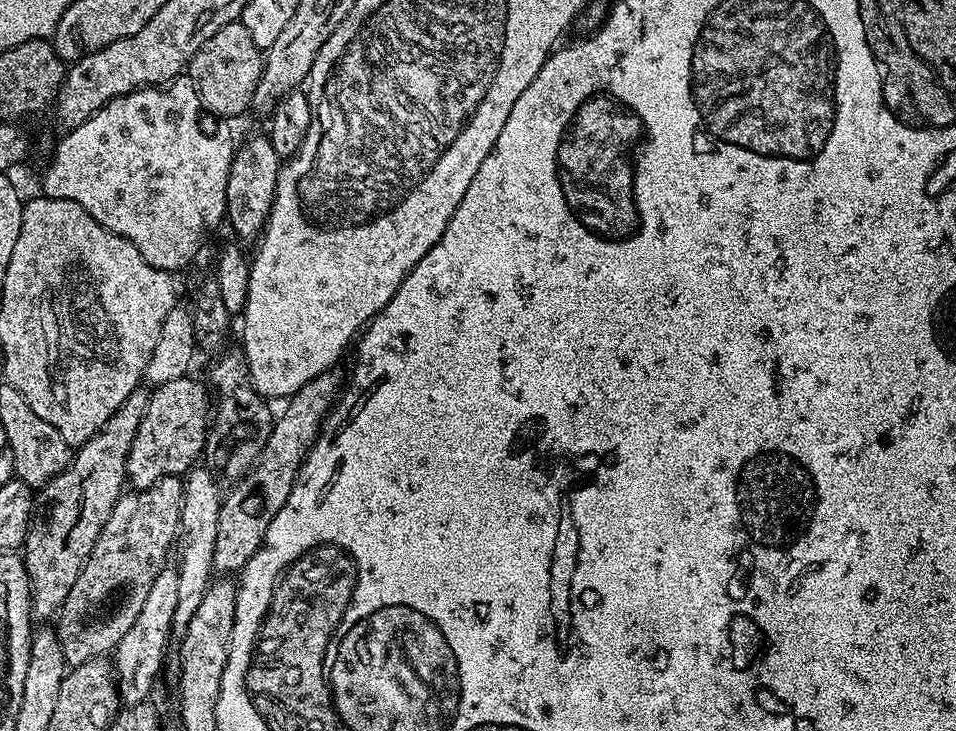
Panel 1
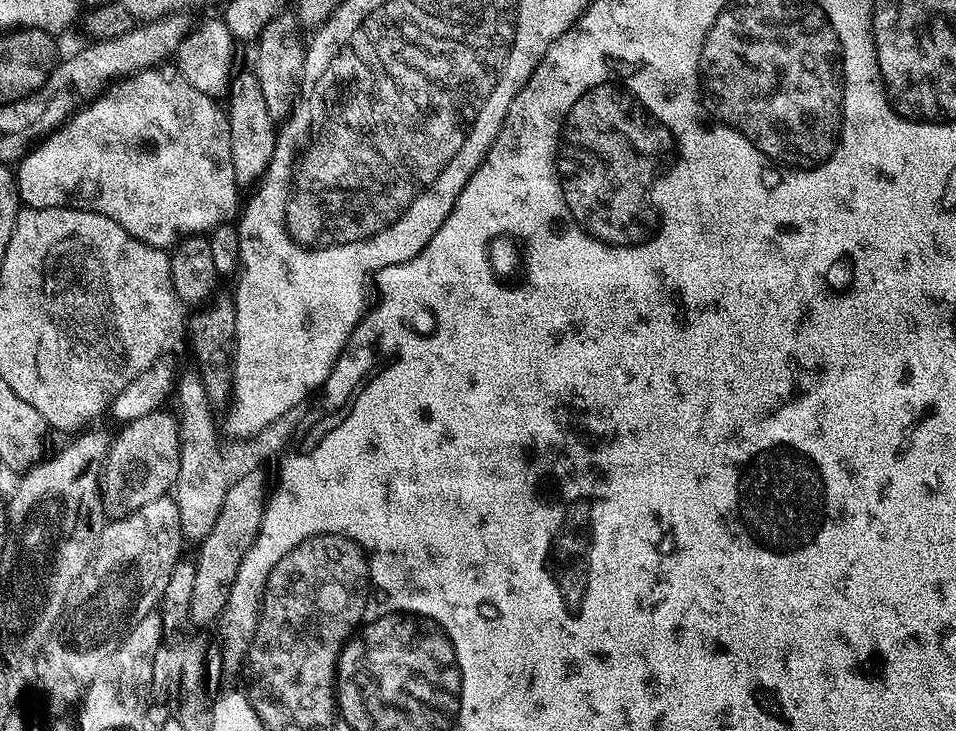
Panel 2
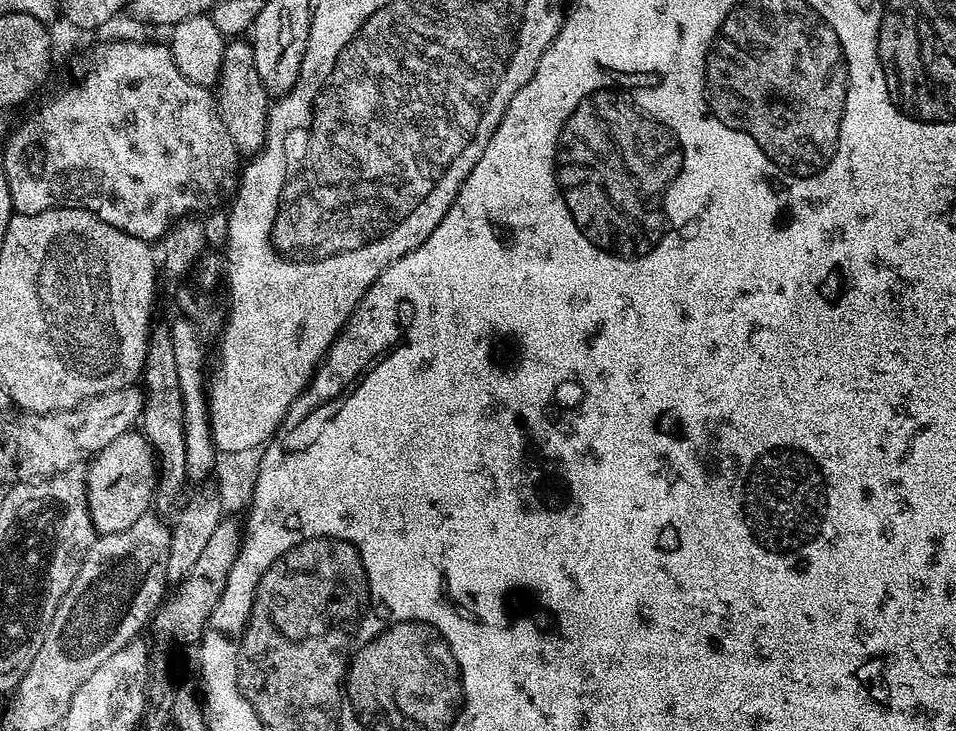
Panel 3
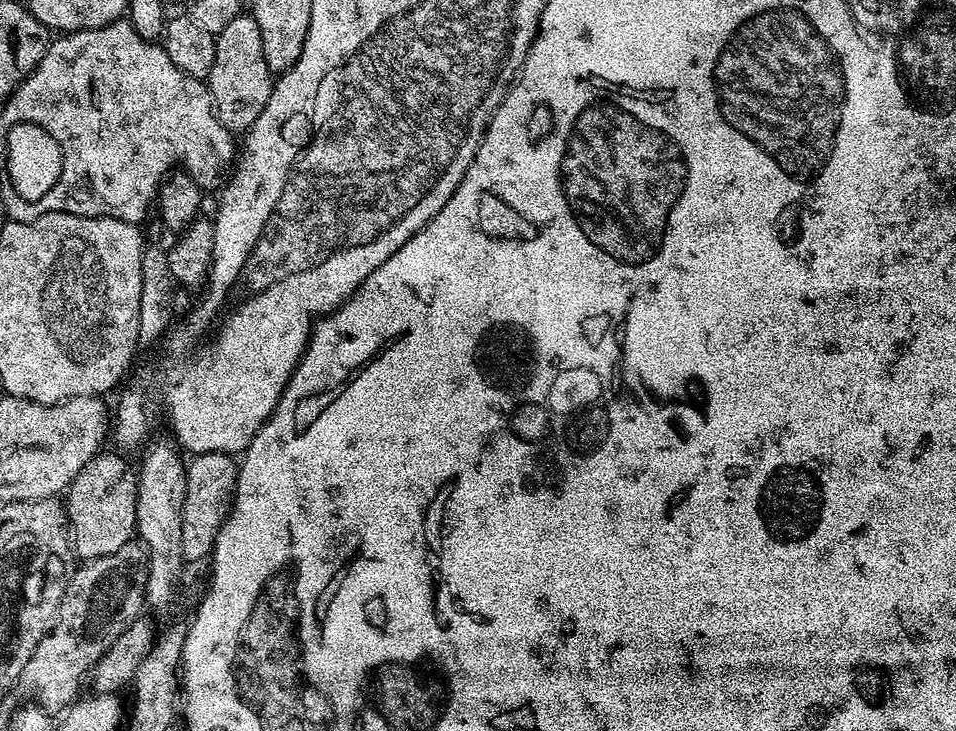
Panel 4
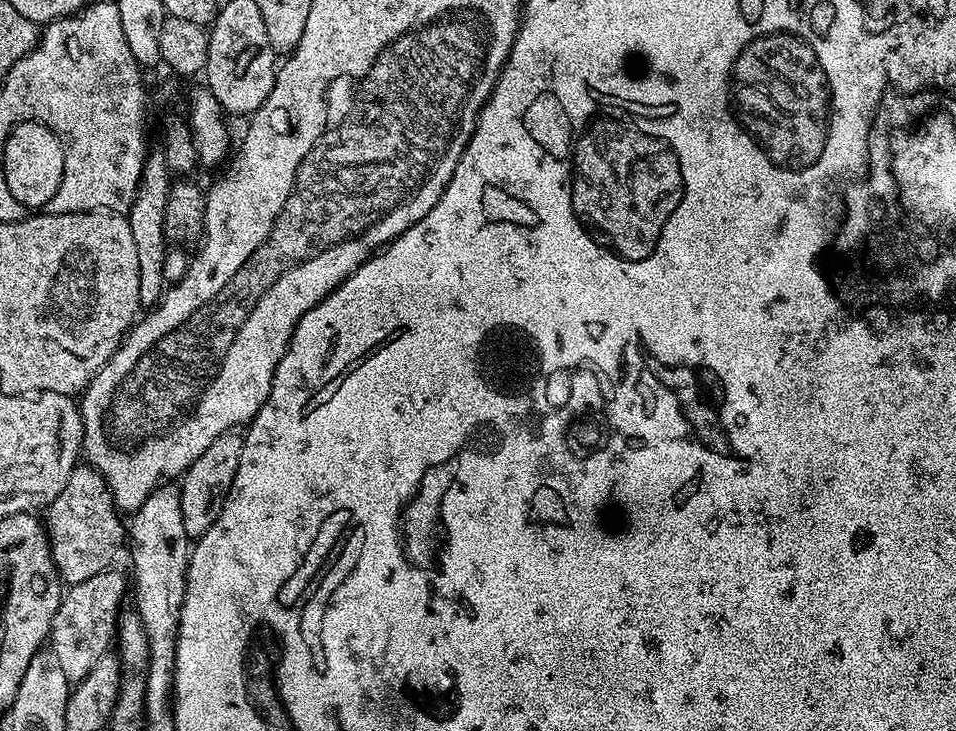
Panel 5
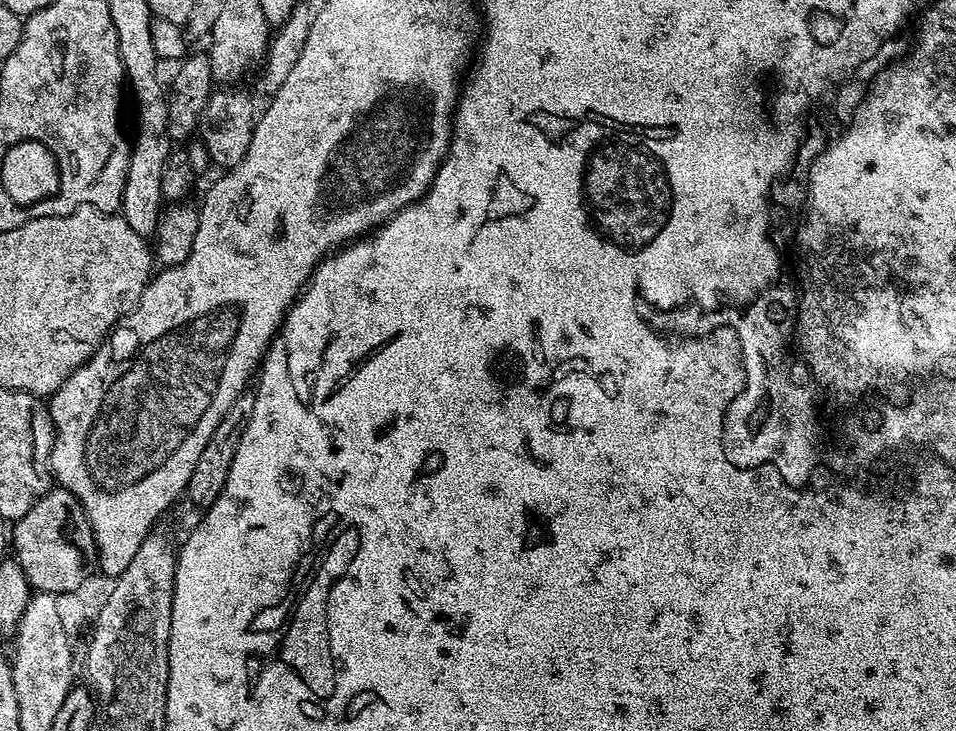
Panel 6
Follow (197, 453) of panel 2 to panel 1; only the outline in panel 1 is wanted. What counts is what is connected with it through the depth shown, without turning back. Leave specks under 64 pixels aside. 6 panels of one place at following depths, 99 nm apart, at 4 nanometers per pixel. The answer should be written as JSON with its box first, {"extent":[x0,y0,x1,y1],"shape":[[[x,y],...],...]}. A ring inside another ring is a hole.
{"extent":[171,466,222,642],"shape":[[[203,466],[193,467],[184,478],[183,508],[180,511],[180,564],[176,566],[178,588],[176,610],[171,624],[171,639],[178,642],[186,634],[190,619],[194,618],[199,603],[205,597],[211,584],[215,568],[213,566],[214,545],[217,541],[218,514],[222,492],[218,483]]]}

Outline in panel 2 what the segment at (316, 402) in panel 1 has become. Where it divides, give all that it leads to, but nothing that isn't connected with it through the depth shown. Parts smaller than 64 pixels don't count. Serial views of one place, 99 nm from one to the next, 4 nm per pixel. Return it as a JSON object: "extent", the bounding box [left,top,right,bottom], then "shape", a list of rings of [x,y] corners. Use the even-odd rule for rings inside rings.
{"extent":[192,472,270,626],"shape":[[[248,472],[231,481],[225,502],[214,522],[212,532],[199,541],[200,553],[194,557],[194,602],[192,603],[192,620],[198,626],[212,625],[224,614],[224,607],[230,598],[230,590],[234,586],[234,578],[238,578],[238,570],[242,566],[242,558],[250,550],[250,546],[258,538],[264,505],[270,495],[264,489],[264,476],[260,472]]]}

